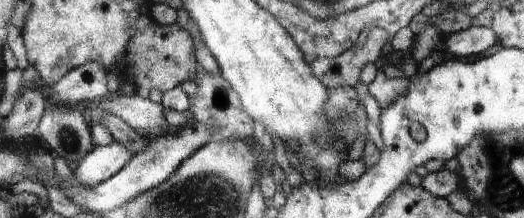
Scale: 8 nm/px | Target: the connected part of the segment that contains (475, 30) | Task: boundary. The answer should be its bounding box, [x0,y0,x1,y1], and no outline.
[440,26,498,59]

